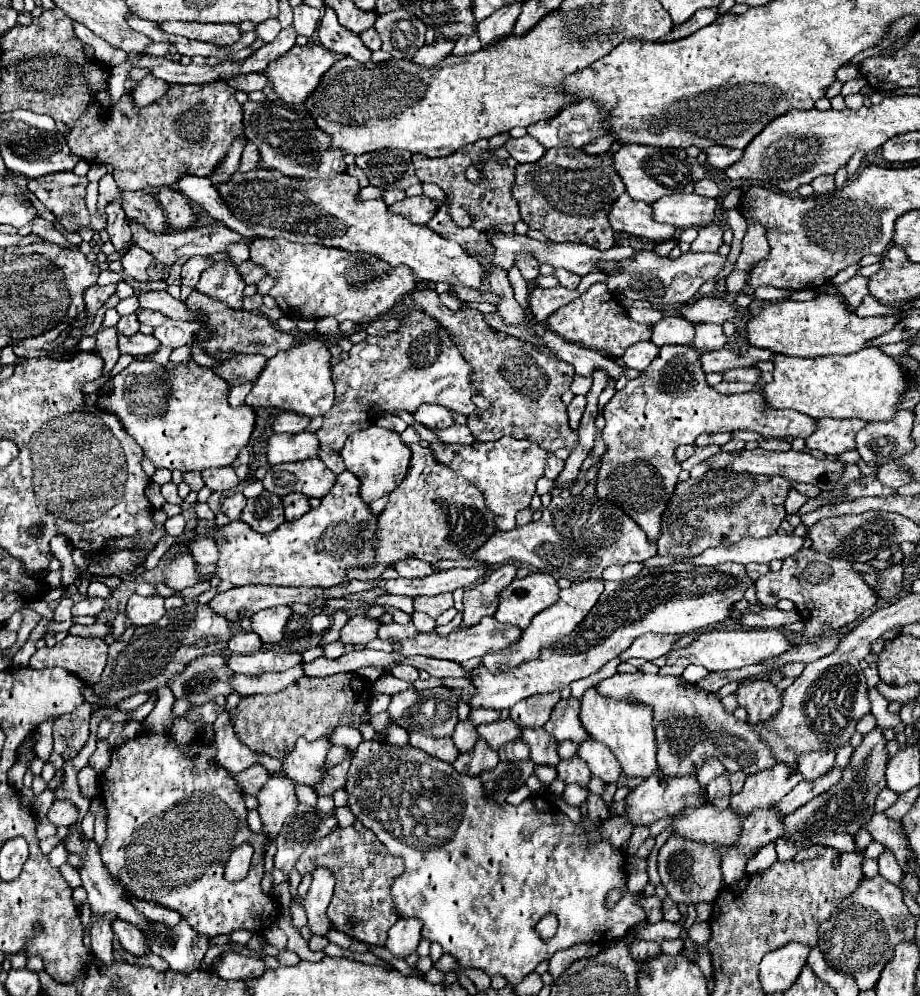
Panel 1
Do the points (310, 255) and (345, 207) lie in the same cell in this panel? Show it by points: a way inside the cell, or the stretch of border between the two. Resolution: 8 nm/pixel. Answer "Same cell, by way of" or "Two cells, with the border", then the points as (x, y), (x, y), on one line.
Two cells, with the border (259, 237), (286, 238), (287, 241), (293, 243), (329, 246), (337, 249), (347, 250), (351, 253), (374, 254), (374, 256), (377, 257)

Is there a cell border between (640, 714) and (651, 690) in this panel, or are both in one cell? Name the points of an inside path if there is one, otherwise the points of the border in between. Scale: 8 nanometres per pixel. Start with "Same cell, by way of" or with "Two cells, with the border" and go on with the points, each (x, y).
Two cells, with the border (605, 696), (606, 698), (618, 699), (619, 701), (635, 701), (635, 703), (642, 703), (651, 706), (651, 709), (654, 711), (654, 726), (659, 749)

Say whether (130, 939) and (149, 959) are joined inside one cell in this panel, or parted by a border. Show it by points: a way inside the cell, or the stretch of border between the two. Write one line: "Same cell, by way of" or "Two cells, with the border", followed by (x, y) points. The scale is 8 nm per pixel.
Two cells, with the border (115, 934), (119, 938), (120, 944), (122, 944), (122, 946), (128, 952), (140, 956), (151, 953)

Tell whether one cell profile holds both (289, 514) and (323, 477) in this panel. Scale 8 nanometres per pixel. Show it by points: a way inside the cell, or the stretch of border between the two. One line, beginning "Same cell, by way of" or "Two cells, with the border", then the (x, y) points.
Two cells, with the border (281, 499), (284, 498), (284, 496), (293, 493), (300, 493), (309, 498)

